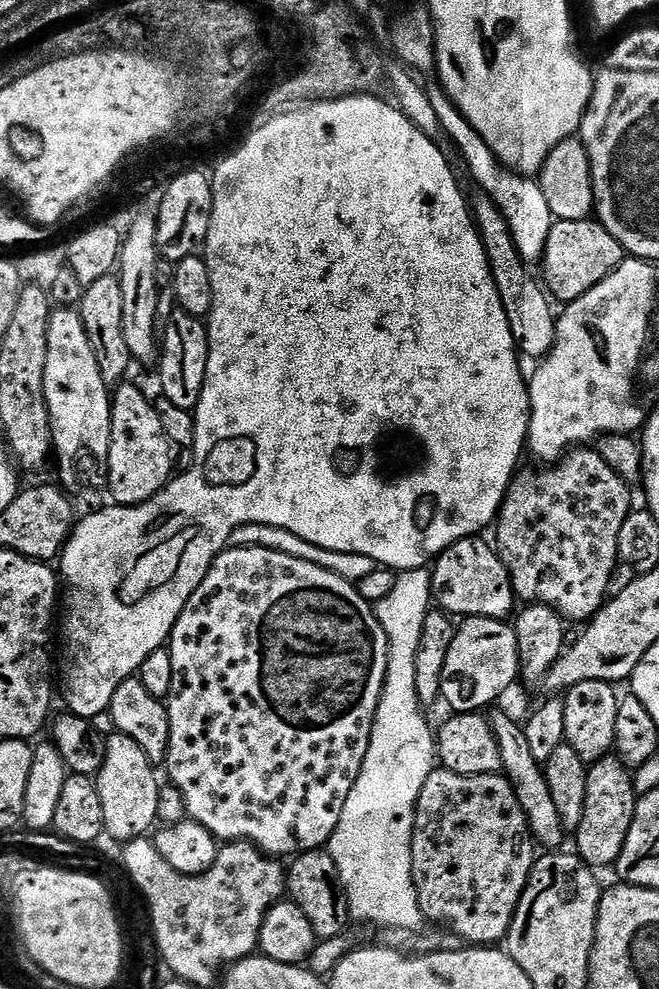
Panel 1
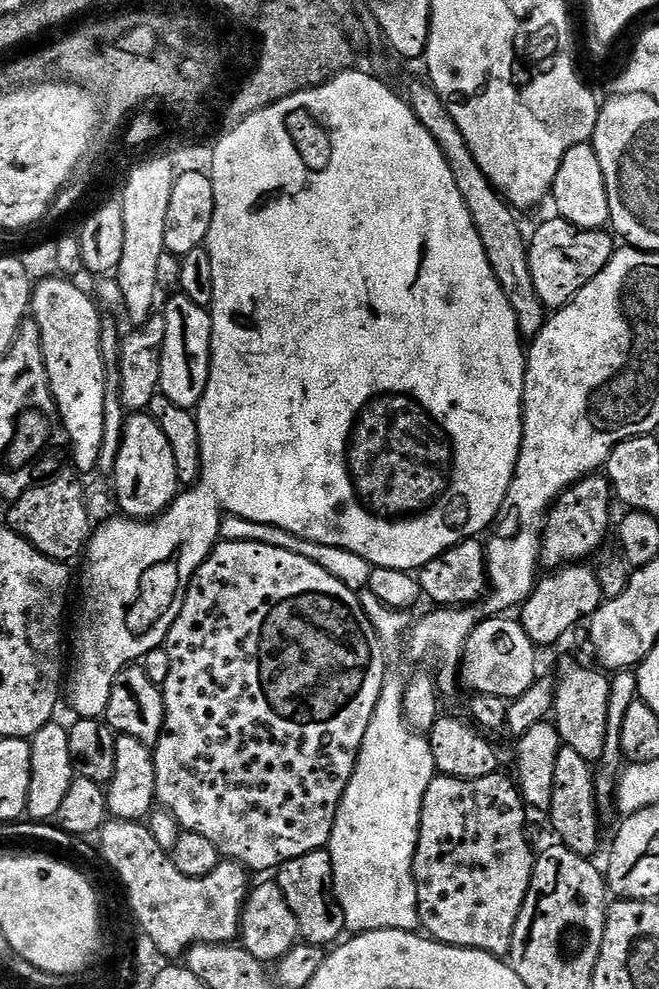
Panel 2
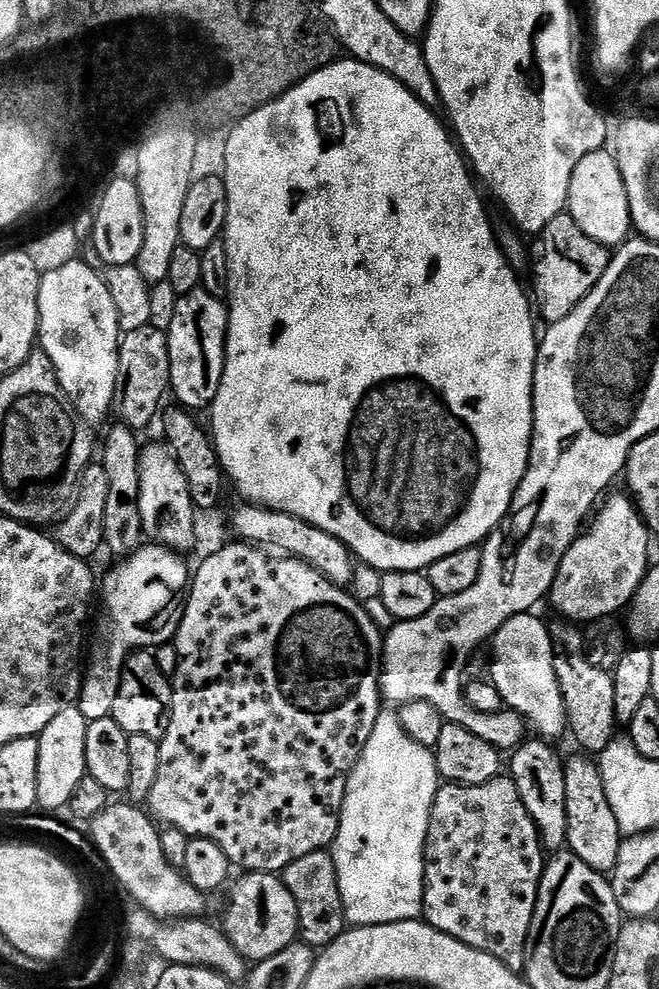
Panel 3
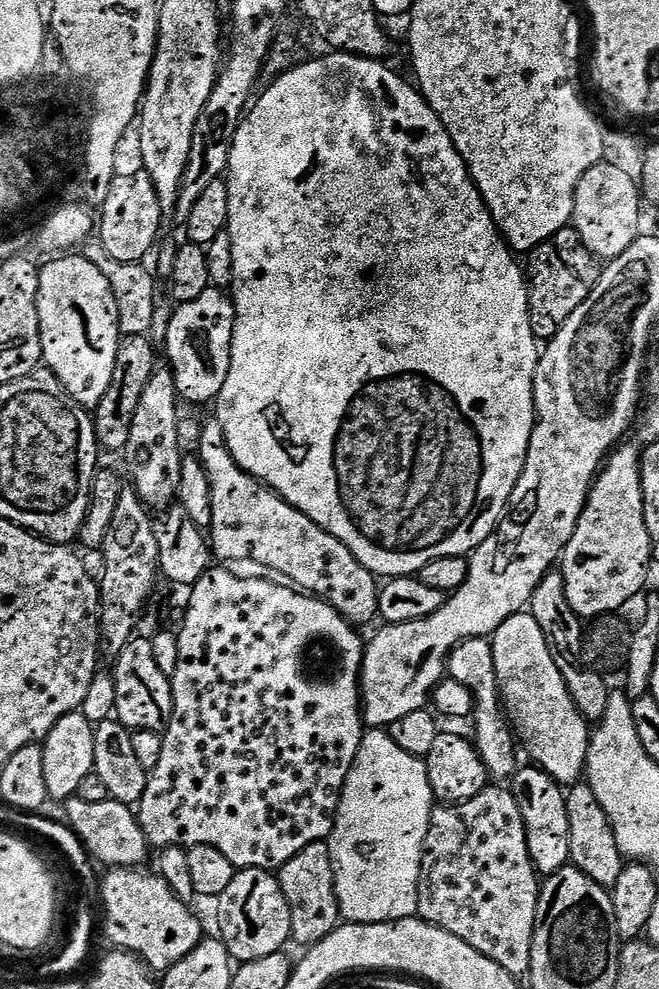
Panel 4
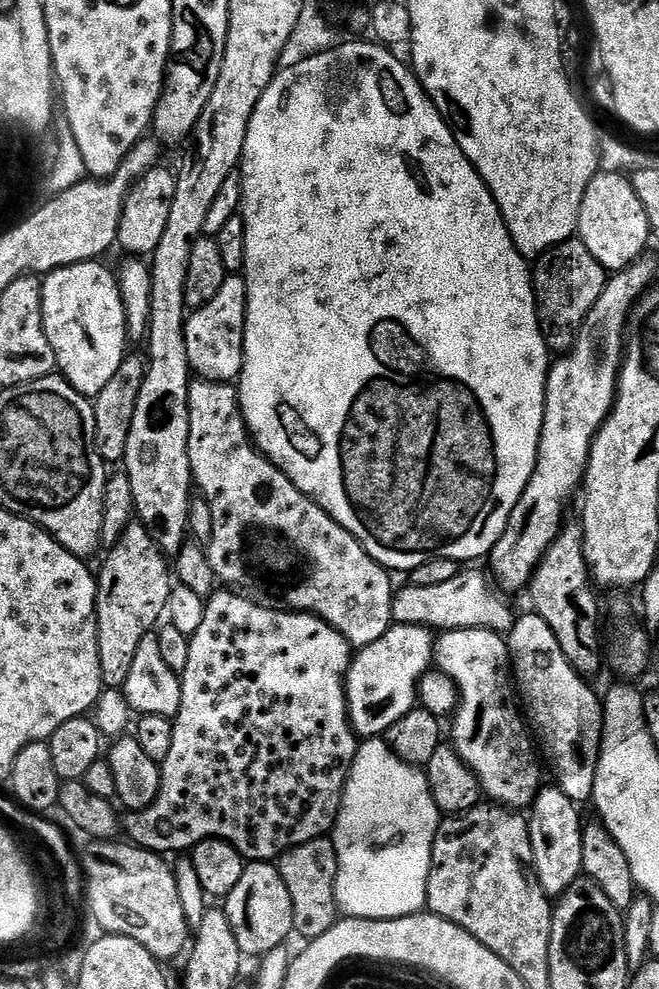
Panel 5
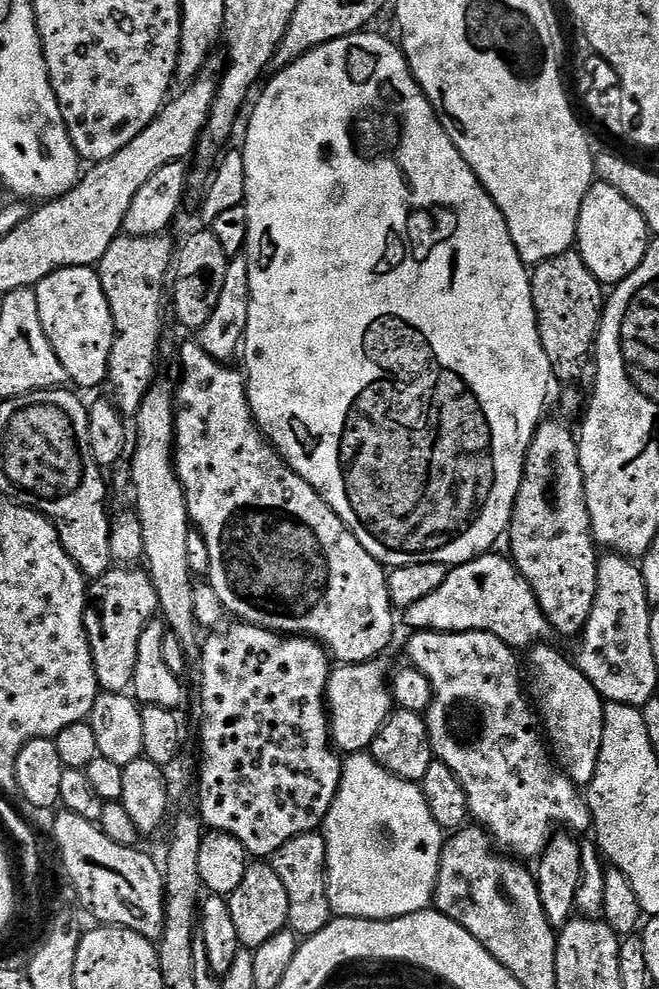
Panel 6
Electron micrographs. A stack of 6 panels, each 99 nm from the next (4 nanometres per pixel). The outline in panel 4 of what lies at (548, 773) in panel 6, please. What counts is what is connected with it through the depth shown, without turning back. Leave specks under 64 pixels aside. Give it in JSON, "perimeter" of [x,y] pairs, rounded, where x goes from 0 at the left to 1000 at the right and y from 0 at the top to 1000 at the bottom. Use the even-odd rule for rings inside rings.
{"perimeter":[[[745,646],[701,648],[680,666],[678,678],[683,680],[684,687],[701,690],[721,704],[722,744],[719,743],[719,751],[724,758],[728,759],[728,765],[734,767],[736,775],[741,776],[742,782],[751,788],[753,785],[759,788],[754,790],[765,791],[771,784],[772,788],[785,780],[783,752],[786,753],[786,748],[768,727],[766,717],[762,715],[762,705],[753,690],[753,673]]]}

